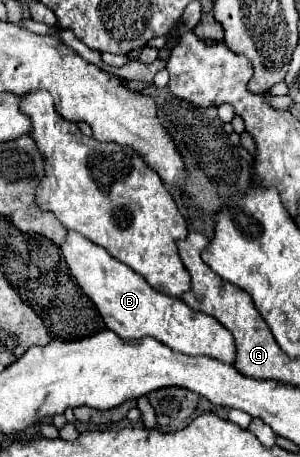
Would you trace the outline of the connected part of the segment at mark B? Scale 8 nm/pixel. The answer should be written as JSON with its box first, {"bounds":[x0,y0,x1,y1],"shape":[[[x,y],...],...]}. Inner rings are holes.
{"bounds":[61,232,237,366],"shape":[[[69,232],[67,242],[61,246],[61,252],[65,252],[63,258],[69,266],[71,276],[79,282],[81,290],[93,300],[107,328],[119,334],[121,338],[137,340],[143,336],[151,336],[175,352],[187,356],[211,356],[219,362],[231,366],[235,364],[237,350],[233,336],[213,316],[191,310],[179,298],[155,292],[141,274],[115,260],[103,246],[93,244],[81,234]]]}

